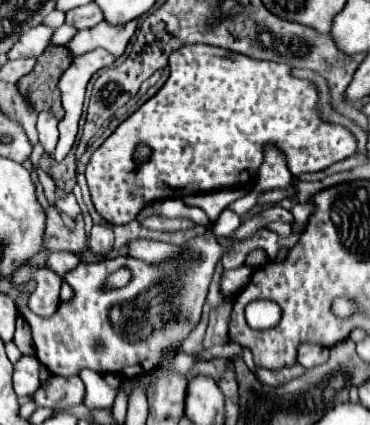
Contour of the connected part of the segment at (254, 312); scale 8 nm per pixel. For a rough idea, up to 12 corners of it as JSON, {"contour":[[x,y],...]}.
{"contour":[[270,300],[248,304],[251,328],[273,328],[281,322],[281,306]]}

